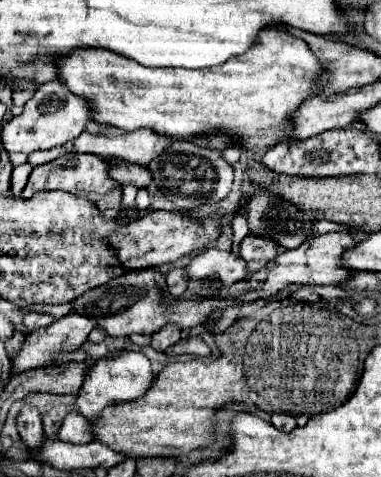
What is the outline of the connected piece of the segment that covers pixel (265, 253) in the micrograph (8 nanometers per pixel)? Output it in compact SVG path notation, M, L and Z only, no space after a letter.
M247 235L239 245L239 255L247 261L249 273L255 273L261 267L265 267L277 253L279 253L277 243L265 237Z

